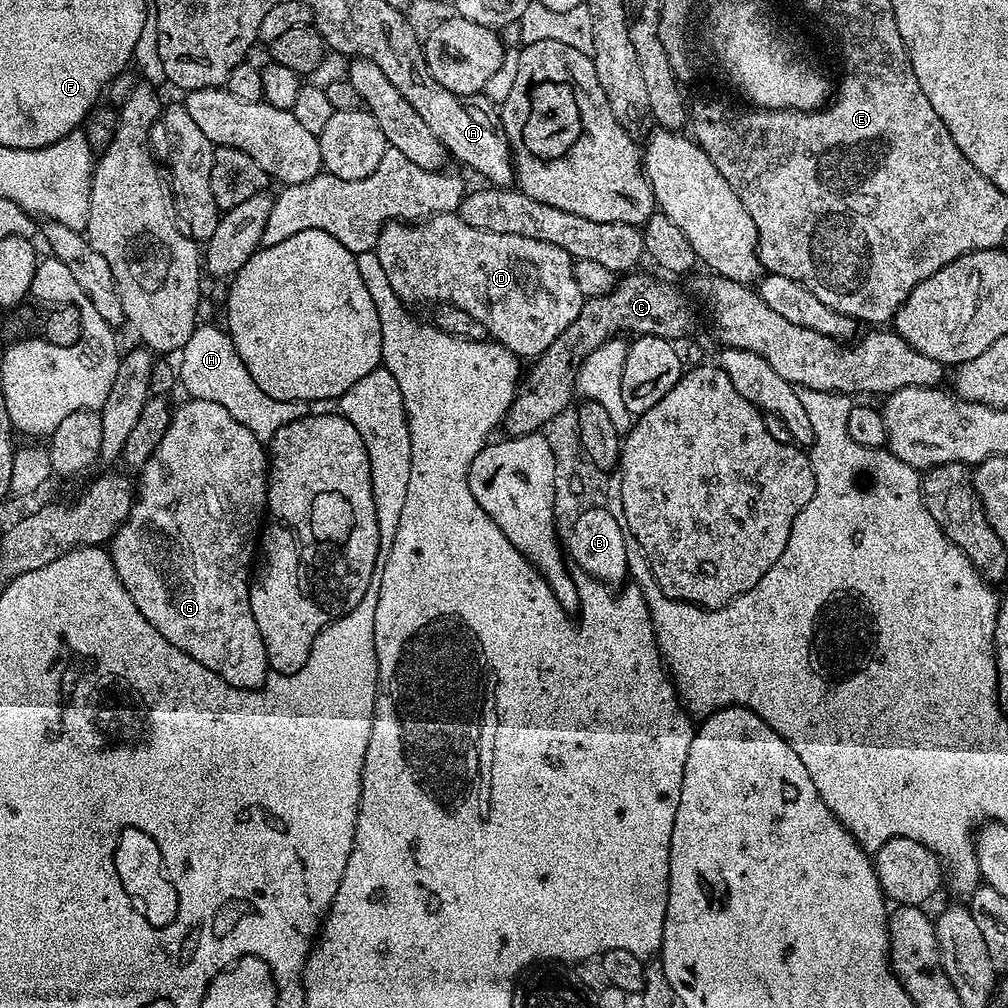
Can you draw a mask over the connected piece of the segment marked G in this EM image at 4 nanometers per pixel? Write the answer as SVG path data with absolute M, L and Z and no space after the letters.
M193 398L185 399L185 404L175 405L172 408L172 421L162 438L162 442L156 447L156 455L153 459L145 462L139 469L140 484L138 480L138 491L135 493L132 509L128 515L128 521L112 535L110 541L110 555L112 565L134 606L178 650L190 654L202 666L220 673L221 678L230 682L230 686L235 688L260 688L266 677L269 675L268 651L262 642L262 634L258 630L258 622L254 622L254 614L250 610L250 573L252 568L252 555L258 552L258 537L262 532L260 519L265 519L268 507L268 466L270 463L269 453L265 445L249 429L238 422L238 419L231 416L226 407L219 405L216 401L204 401Z

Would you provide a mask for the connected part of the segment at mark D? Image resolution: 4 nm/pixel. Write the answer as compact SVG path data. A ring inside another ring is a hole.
M443 212L441 216L434 216L419 222L389 222L385 224L374 251L378 262L382 262L382 270L386 270L386 278L390 282L394 294L398 294L398 298L405 305L424 304L427 300L432 300L431 302L460 307L461 310L470 314L470 317L486 326L489 337L495 343L510 349L517 358L525 358L524 356L538 358L542 355L550 346L550 342L554 342L554 338L558 338L562 334L562 330L566 330L566 326L570 326L570 322L574 322L574 318L578 318L586 299L582 290L578 290L578 282L572 269L574 257L566 250L562 250L562 246L554 246L550 242L542 242L534 238L522 238L518 234L498 234L490 230L478 230L478 226L466 226L466 222L462 222L460 215L450 212Z

